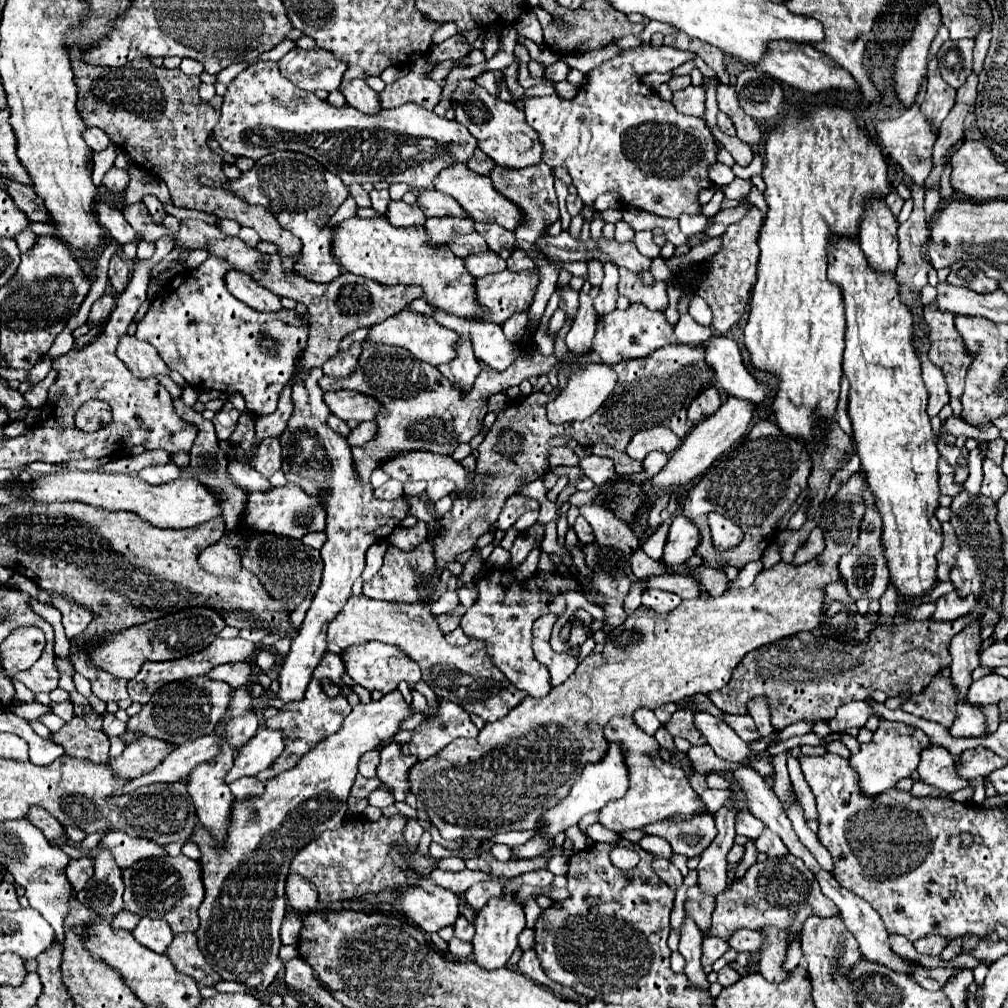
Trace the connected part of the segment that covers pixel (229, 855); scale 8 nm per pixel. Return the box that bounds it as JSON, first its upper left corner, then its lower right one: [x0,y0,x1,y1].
[164,691,410,993]

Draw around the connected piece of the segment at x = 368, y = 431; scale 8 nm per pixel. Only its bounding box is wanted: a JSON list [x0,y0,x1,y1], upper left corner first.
[348,421,376,447]

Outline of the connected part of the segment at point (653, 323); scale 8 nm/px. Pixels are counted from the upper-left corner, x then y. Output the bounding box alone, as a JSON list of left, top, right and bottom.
[592,303,676,363]

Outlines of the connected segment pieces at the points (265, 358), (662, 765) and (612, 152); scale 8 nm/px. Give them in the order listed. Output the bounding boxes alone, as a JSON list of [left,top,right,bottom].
[[136,257,308,415],[600,717,704,833],[524,43,722,219]]

